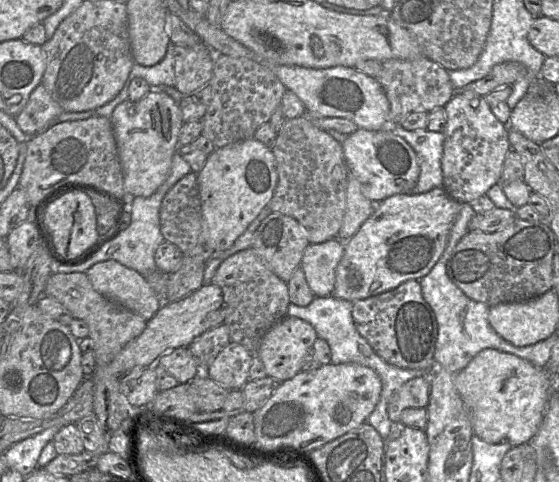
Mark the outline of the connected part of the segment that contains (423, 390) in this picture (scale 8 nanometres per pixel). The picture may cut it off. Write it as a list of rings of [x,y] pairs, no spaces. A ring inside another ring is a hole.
[[[427,377],[413,378],[397,388],[387,406],[392,422],[400,422],[402,412],[407,408],[426,408],[430,398],[430,383]]]

